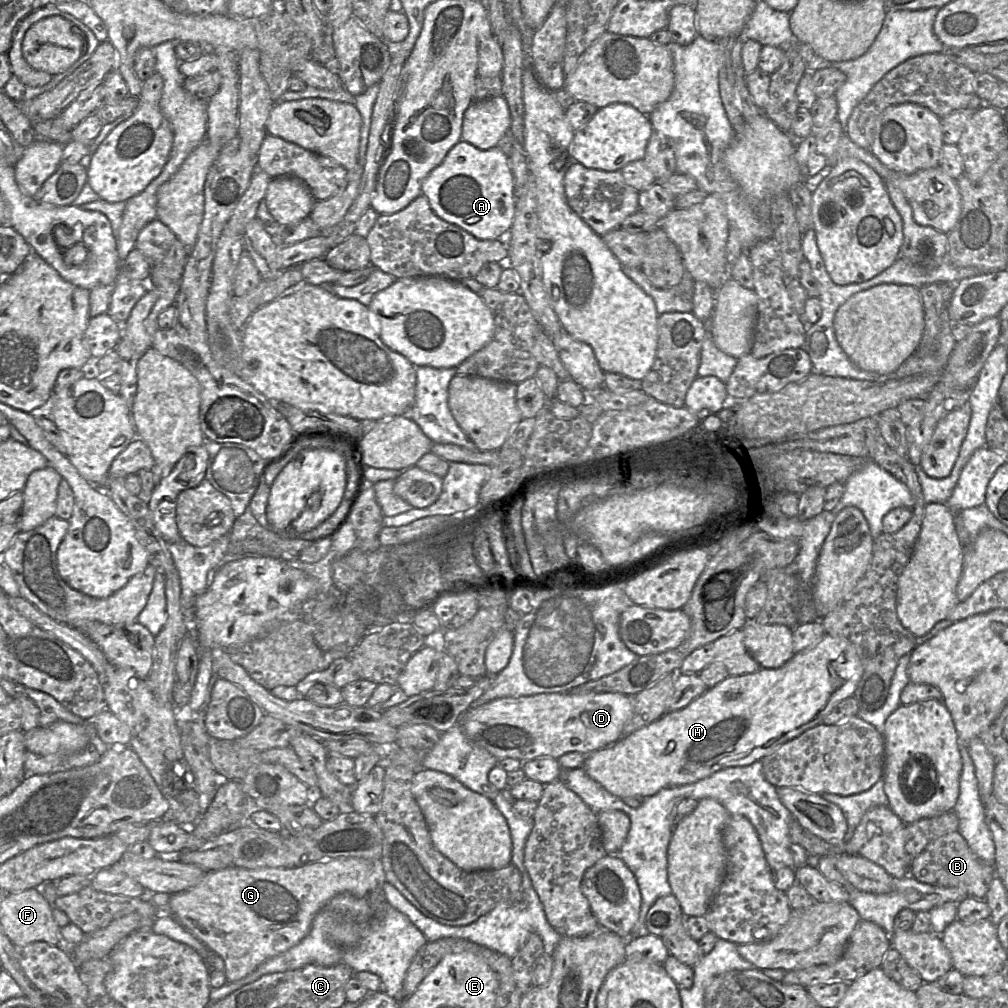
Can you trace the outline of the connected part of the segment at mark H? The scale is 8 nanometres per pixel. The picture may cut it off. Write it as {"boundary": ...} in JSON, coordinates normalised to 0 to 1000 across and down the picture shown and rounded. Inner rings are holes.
{"boundary":[[[819,629],[809,641],[790,648],[776,662],[770,664],[754,663],[748,668],[734,671],[722,671],[706,683],[702,683],[695,690],[688,693],[678,703],[660,707],[653,714],[631,724],[625,729],[616,731],[606,740],[601,740],[600,742],[582,749],[577,761],[585,772],[593,776],[606,788],[618,793],[627,790],[641,792],[651,788],[657,782],[686,778],[718,762],[744,759],[750,755],[754,755],[759,750],[768,746],[773,740],[793,730],[798,725],[814,718],[816,712],[824,706],[832,696],[847,689],[850,680],[856,670],[856,666],[856,658],[848,640],[839,633],[825,632]]]}

